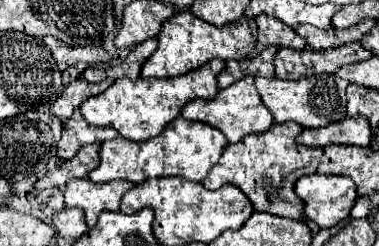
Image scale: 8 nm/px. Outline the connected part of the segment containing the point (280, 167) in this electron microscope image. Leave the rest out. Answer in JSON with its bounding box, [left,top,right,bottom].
[202,121,322,219]

